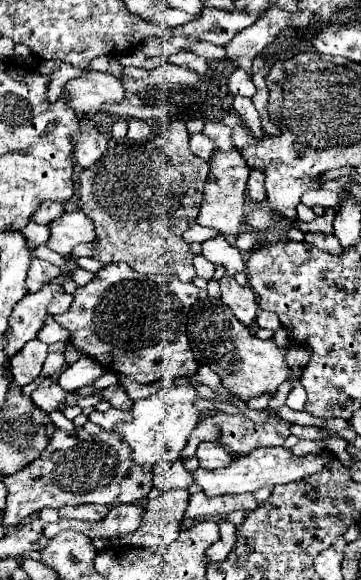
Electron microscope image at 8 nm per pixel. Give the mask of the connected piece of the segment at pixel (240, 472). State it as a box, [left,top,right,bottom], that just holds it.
[192,447,336,497]

